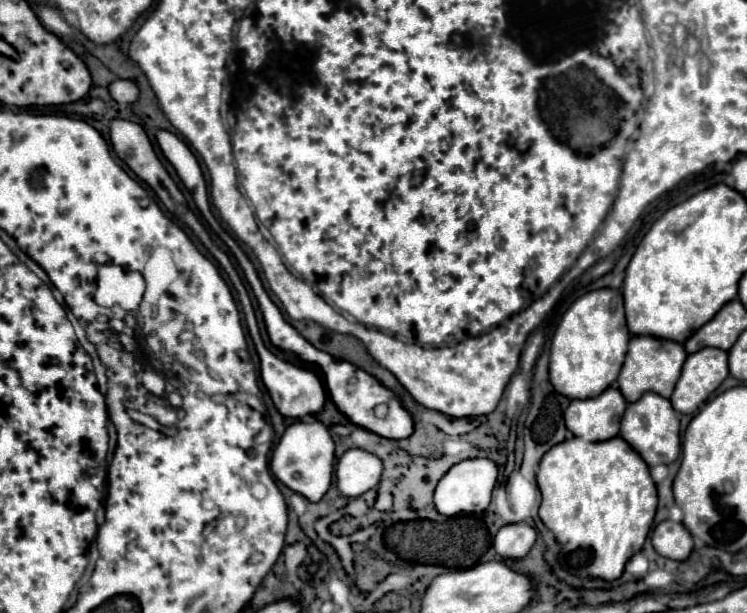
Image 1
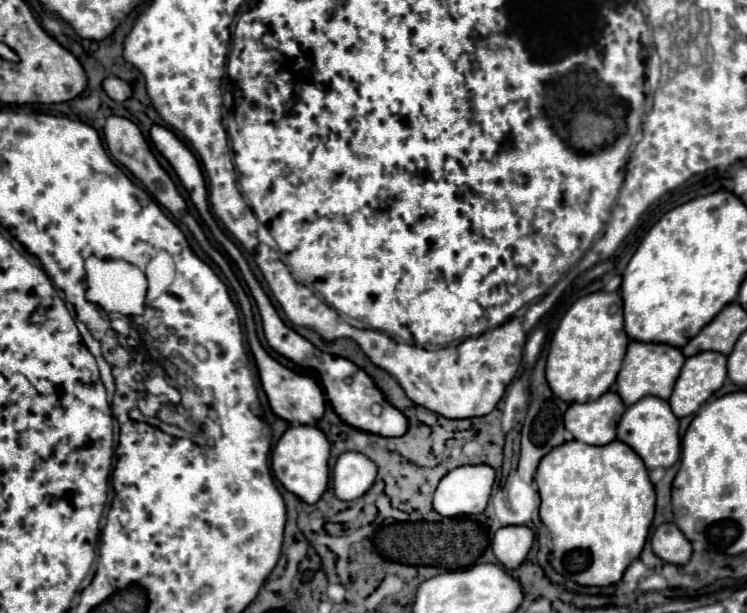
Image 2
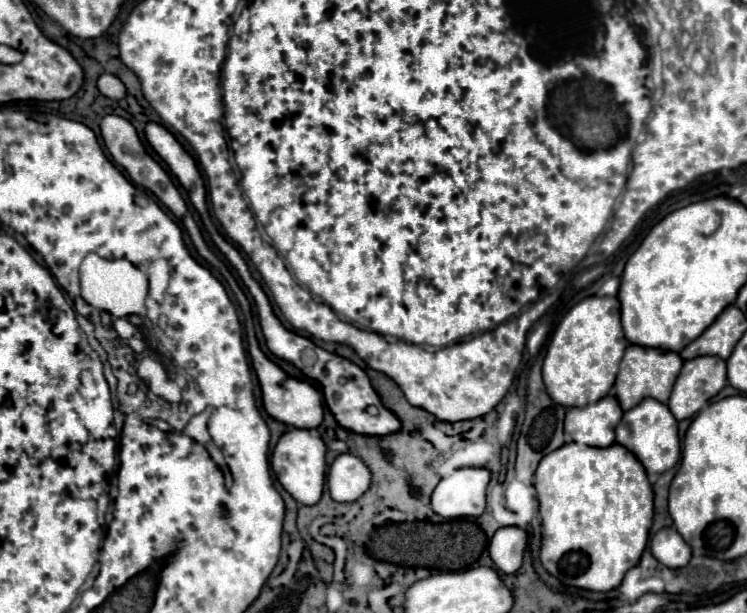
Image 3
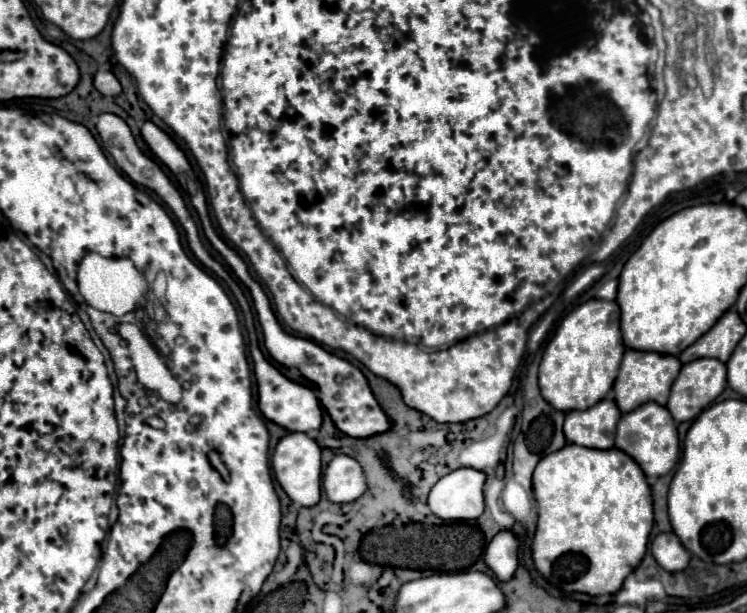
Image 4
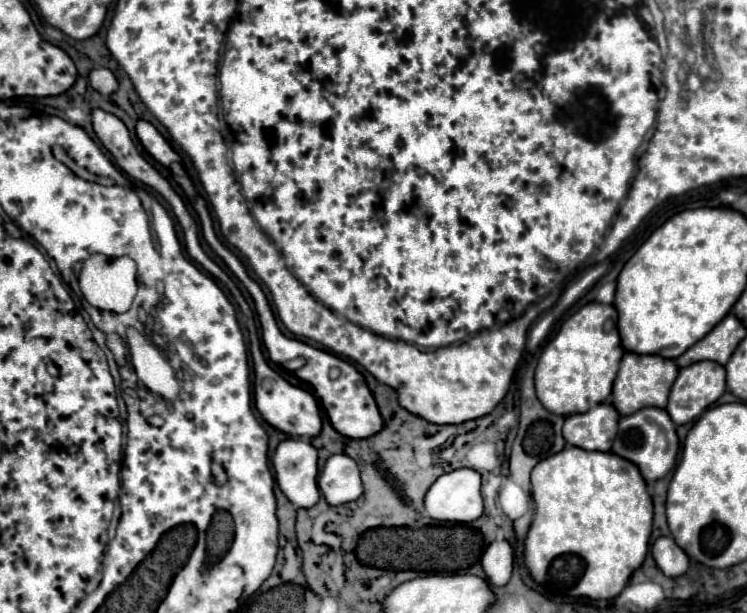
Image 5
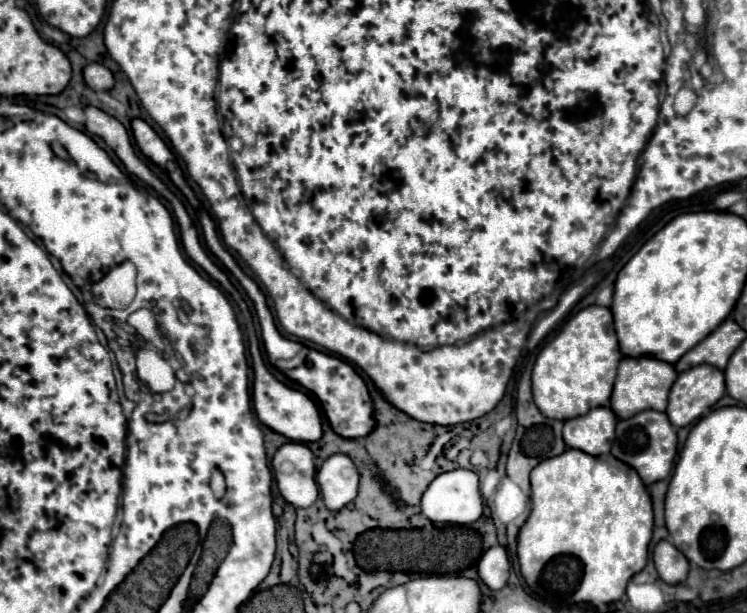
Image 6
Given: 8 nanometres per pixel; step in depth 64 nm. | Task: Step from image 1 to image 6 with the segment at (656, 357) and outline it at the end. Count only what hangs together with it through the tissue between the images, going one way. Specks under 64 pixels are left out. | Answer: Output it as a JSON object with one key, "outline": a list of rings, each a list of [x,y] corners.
{"outline":[[[622,358],[618,366],[618,376],[614,382],[614,392],[610,398],[610,408],[616,412],[618,420],[628,420],[636,416],[636,412],[644,412],[648,408],[664,412],[668,402],[668,392],[676,380],[676,370],[672,364],[656,360],[656,358]]]}

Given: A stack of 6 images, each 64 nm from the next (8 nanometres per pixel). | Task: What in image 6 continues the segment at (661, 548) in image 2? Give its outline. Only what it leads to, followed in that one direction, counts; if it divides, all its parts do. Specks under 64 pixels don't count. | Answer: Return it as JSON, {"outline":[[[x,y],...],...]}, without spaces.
{"outline":[[[666,540],[658,542],[656,548],[654,548],[652,558],[654,558],[654,564],[656,564],[658,576],[666,584],[680,584],[680,582],[686,580],[686,576],[688,576],[688,560],[670,542],[666,542]]]}

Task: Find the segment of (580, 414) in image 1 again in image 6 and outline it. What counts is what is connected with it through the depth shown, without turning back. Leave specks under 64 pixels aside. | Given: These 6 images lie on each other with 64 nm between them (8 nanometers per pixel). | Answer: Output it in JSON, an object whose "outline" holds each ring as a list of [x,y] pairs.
{"outline":[[[594,408],[584,416],[564,422],[564,442],[568,448],[582,450],[592,456],[610,452],[616,416],[610,408]]]}

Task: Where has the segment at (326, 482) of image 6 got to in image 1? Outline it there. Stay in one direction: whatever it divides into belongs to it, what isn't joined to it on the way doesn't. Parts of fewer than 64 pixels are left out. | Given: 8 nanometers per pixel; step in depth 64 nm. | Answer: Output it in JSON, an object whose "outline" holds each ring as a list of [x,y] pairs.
{"outline":[[[360,448],[342,454],[336,464],[336,488],[346,498],[358,498],[374,488],[382,474],[382,462]]]}

